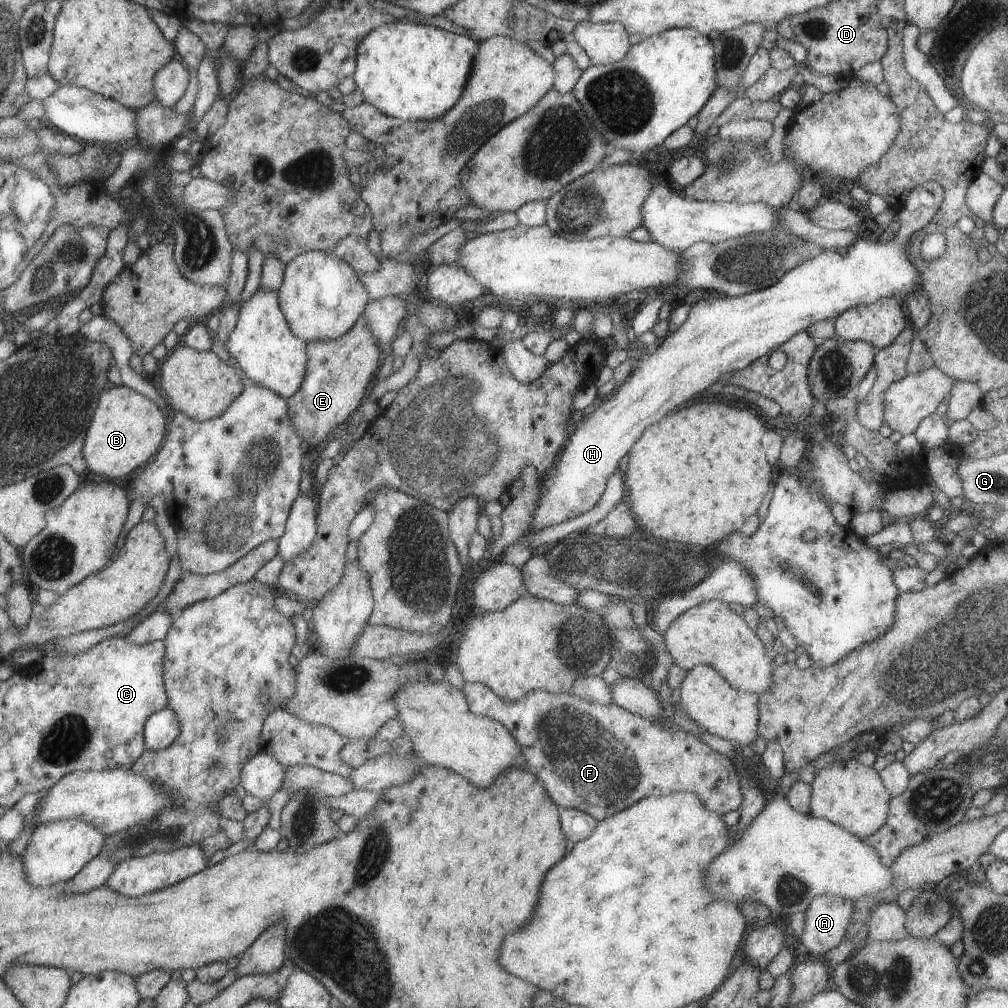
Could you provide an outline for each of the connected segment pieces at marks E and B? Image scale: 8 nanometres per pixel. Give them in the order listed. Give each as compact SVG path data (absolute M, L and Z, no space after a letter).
M363 315L345 334L337 338L306 342L306 353L308 361L306 362L305 376L298 389L286 398L286 407L296 433L301 440L307 442L314 449L337 425L349 419L353 410L360 408L361 400L367 394L367 386L379 368L382 353L378 347L377 339L369 330Z
M108 385L98 394L97 406L82 444L87 471L105 476L109 481L123 479L137 466L149 462L149 458L160 449L166 423L163 413L146 396L127 386Z

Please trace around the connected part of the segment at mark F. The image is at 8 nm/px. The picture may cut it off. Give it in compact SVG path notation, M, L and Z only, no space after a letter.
M464 682L460 691L474 715L492 718L508 730L520 748L525 766L535 773L543 790L559 808L577 809L600 821L645 797L660 797L669 793L693 793L707 810L720 816L737 810L742 803L734 764L725 755L703 743L697 735L673 725L671 718L645 718L615 703L590 703L570 692L553 694L535 689L511 702L499 698L481 683Z

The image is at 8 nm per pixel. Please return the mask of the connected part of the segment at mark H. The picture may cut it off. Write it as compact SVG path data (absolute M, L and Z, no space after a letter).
M927 181L921 184L915 185L913 189L911 189L905 197L902 207L897 210L895 216L898 217L899 229L897 235L893 237L891 241L883 242L883 243L872 243L870 241L864 240L855 240L849 247L845 247L839 250L823 250L822 253L819 255L811 258L805 259L801 264L798 264L795 268L788 270L783 277L781 277L775 284L771 286L765 287L764 289L753 291L752 293L745 293L736 297L724 297L724 298L715 298L709 297L707 300L699 300L695 306L690 306L687 320L671 333L668 333L667 336L663 337L663 341L661 344L656 346L655 351L652 354L643 353L637 361L637 368L631 371L626 379L618 384L615 388L616 393L610 393L606 395L601 403L594 408L591 413L586 414L579 422L576 424L575 431L573 434L570 435L569 440L567 443L564 444L561 451L557 454L557 459L554 462L554 465L547 469L545 474L542 476L542 480L539 480L538 486L538 495L536 498L536 505L532 512L532 519L528 528L527 534L521 538L517 538L517 540L509 543L506 547L502 548L500 552L499 559L502 563L513 565L516 567L521 567L524 562L527 562L533 555L539 553L541 549L536 550L535 548L529 546L527 544L525 537L532 532L537 532L537 530L543 530L543 528L547 528L548 526L553 526L553 524L559 524L568 518L575 518L575 516L579 516L588 510L591 510L597 501L599 500L599 496L603 494L603 490L605 490L605 481L617 468L622 468L624 459L627 456L628 452L630 451L631 446L635 440L640 437L640 434L647 428L647 425L653 424L657 422L660 418L663 418L667 413L671 413L672 410L675 410L679 404L684 404L687 400L691 400L695 394L699 394L699 392L703 392L703 390L707 390L707 386L711 386L713 382L717 382L719 380L719 376L721 374L725 374L725 372L733 372L737 370L744 369L748 364L751 364L751 361L754 361L756 358L760 356L767 355L774 350L776 346L779 346L781 343L784 343L788 338L791 338L794 334L797 334L799 331L805 330L810 324L813 324L817 321L827 320L827 321L834 321L839 313L842 313L844 310L848 308L857 306L857 305L868 305L879 298L883 297L893 297L899 301L902 301L906 294L909 294L911 291L914 291L919 285L918 279L918 271L908 258L907 254L907 244L911 239L911 235L915 232L923 228L928 222L933 218L933 215L937 210L939 210L939 205L942 203L944 197L943 189L938 182L935 181Z

